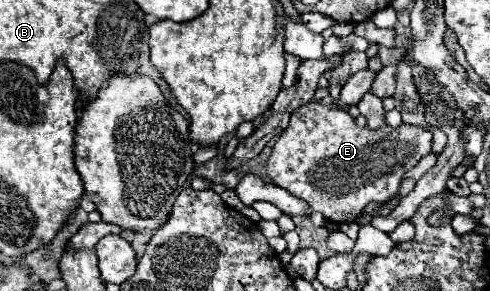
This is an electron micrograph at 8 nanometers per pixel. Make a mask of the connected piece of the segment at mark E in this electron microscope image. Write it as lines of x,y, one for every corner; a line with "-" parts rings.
309,102
291,112
291,122
273,146
266,169
273,184
303,198
309,204
311,212
321,212
325,220
343,224
355,222
355,218
359,218
365,206
369,206
371,202
385,204
387,200
391,200
399,192
403,174
429,152
431,132
425,128
409,124
401,124
399,128
383,126
379,130
369,130
365,126
359,128
355,124
355,118
351,118
345,110
331,110
325,104

